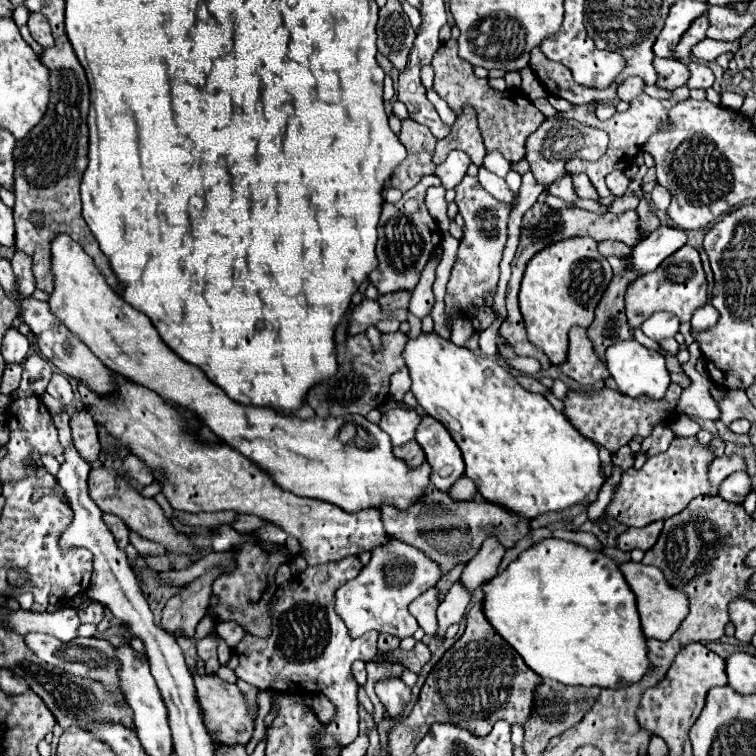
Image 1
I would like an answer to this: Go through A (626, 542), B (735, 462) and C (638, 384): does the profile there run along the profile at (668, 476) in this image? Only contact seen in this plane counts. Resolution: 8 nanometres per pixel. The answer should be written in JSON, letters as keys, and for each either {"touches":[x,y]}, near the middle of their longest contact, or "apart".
{"A":{"touches":[646,524]},"B":{"touches":[707,474]},"C":"apart"}

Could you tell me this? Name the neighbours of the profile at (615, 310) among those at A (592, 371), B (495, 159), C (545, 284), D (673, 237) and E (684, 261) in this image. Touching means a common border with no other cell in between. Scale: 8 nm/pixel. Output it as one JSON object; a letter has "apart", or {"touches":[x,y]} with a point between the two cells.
{"A":{"touches":[593,349]},"B":"apart","C":{"touches":[599,302]},"D":{"touches":[629,269]},"E":{"touches":[624,303]}}

